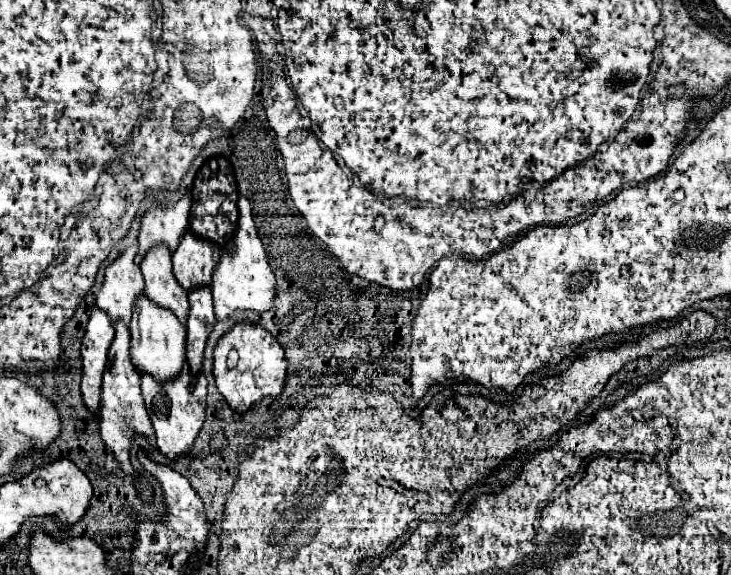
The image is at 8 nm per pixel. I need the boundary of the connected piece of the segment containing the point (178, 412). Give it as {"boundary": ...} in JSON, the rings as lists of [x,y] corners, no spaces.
{"boundary":[[[185,366],[183,374],[177,380],[169,380],[169,384],[167,382],[159,384],[155,378],[145,374],[145,376],[141,376],[141,390],[143,390],[149,418],[155,428],[159,452],[169,460],[189,454],[193,448],[193,442],[203,426],[203,420],[205,420],[205,398],[207,398],[205,376],[203,374],[193,376],[189,372],[189,366]]]}

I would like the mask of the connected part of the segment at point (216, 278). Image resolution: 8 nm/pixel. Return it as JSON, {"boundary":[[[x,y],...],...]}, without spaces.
{"boundary":[[[239,196],[237,208],[239,208],[237,230],[235,230],[231,242],[221,250],[221,260],[213,272],[211,292],[213,292],[217,320],[225,320],[225,318],[233,316],[233,312],[237,312],[237,310],[255,310],[255,312],[263,314],[275,306],[275,296],[277,296],[275,274],[269,268],[269,260],[265,254],[263,242],[257,236],[249,200],[245,196]]]}

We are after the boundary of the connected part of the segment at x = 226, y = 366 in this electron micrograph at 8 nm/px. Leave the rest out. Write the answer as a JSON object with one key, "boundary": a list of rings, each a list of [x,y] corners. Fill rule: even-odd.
{"boundary":[[[237,324],[227,332],[215,348],[213,376],[219,392],[227,400],[229,408],[245,414],[263,398],[277,398],[283,392],[287,378],[287,358],[279,342],[257,324]]]}

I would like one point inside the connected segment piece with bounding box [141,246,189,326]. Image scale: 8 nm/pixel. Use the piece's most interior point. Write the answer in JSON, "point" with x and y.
{"point":[161,289]}

